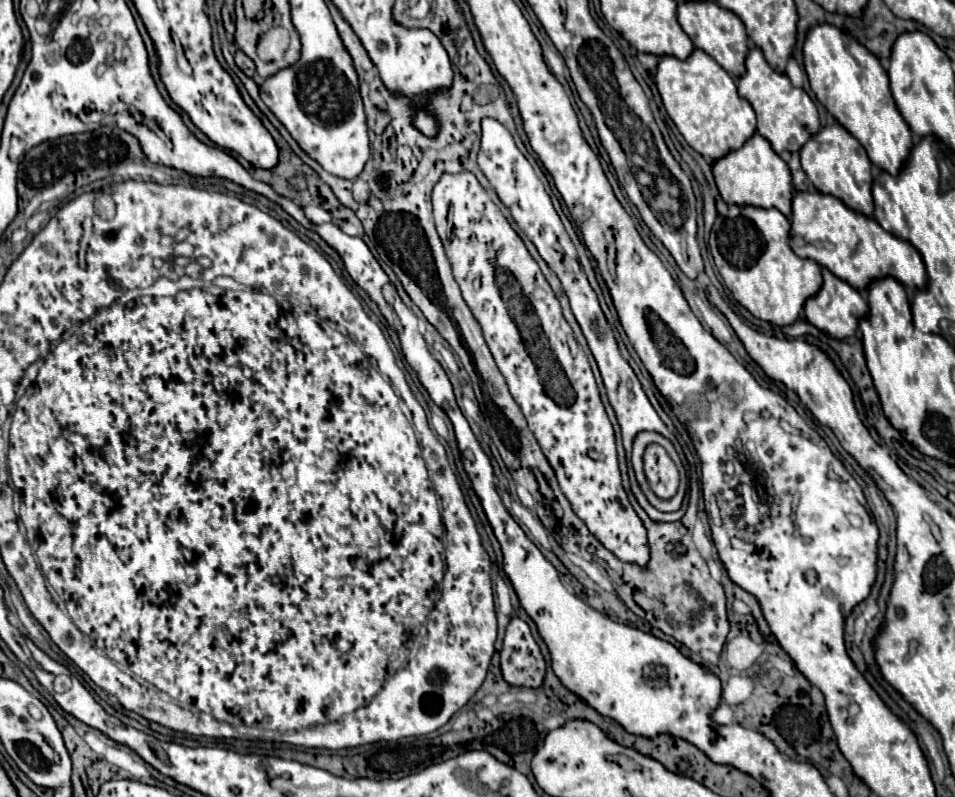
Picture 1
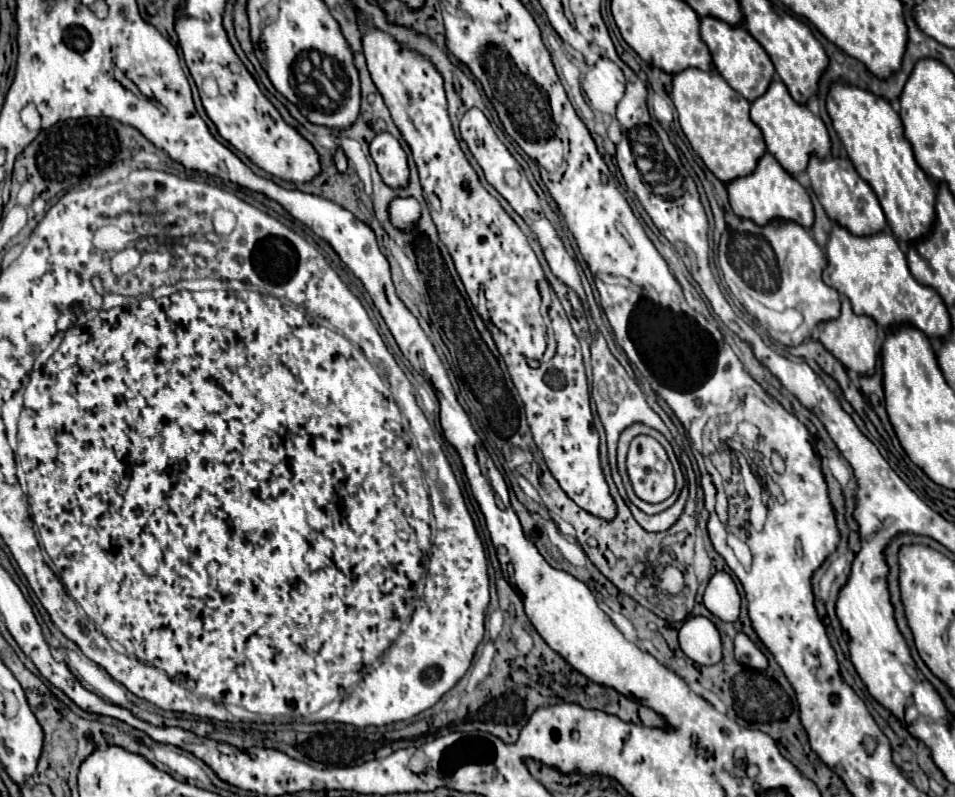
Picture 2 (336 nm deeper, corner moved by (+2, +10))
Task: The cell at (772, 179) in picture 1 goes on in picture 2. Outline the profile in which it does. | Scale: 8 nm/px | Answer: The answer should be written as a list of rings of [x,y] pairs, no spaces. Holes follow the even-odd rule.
[[[770,152],[762,154],[752,174],[730,180],[726,184],[726,190],[728,190],[728,198],[734,214],[740,218],[748,218],[756,224],[768,224],[772,218],[784,218],[784,220],[802,224],[804,228],[810,228],[814,222],[814,212],[812,212],[812,202],[808,192],[792,174],[788,174],[778,164],[778,160]]]

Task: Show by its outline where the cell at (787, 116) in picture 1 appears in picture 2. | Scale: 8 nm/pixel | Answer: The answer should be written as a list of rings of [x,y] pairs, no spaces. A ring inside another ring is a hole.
[[[772,80],[768,90],[752,102],[750,116],[754,124],[762,130],[768,152],[774,154],[774,158],[790,174],[802,172],[808,166],[808,160],[812,154],[818,154],[820,158],[830,154],[830,138],[828,138],[828,130],[822,118],[812,114],[808,106],[794,102],[792,96],[788,94],[788,88],[780,80]]]

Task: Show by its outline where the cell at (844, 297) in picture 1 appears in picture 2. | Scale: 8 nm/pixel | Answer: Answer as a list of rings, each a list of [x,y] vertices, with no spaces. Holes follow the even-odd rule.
[[[842,296],[842,312],[838,318],[834,320],[826,320],[822,324],[818,324],[818,340],[826,346],[826,350],[830,350],[846,368],[852,368],[858,374],[872,374],[874,366],[876,366],[876,338],[878,338],[878,324],[874,322],[874,318],[864,316],[864,314],[856,314],[850,306],[850,300],[846,296]]]

